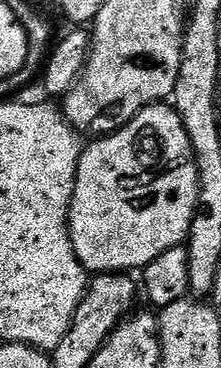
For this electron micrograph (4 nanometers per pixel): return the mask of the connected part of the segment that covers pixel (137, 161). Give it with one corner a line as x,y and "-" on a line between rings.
164,102
155,103
151,107
145,107
134,119
132,119
126,127
120,127
118,131
104,137
97,137
92,140
93,144
86,146
81,152
81,160
77,166
77,176
75,177
75,185
73,186
73,196
71,197
71,205
69,206
69,236
73,242
75,253
79,257
79,261
84,265
86,272
89,273
133,273
133,270
144,269
148,263
155,261
155,257
159,257
159,253
167,253
167,249
172,247
180,247
189,238
189,230
191,229
191,221
193,214
197,211
197,162
193,156
191,149
191,141
187,137
187,129
183,129
183,121
179,121
179,113
174,111
172,106
166,105

